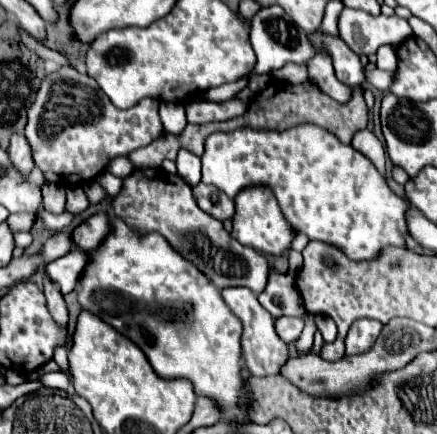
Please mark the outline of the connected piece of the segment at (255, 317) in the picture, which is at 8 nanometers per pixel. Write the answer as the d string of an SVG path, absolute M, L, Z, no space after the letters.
M225 288L221 292L225 304L231 308L231 312L241 320L243 324L243 336L241 336L241 346L243 346L243 358L245 366L253 376L271 376L277 374L279 368L287 362L289 352L287 344L277 336L273 328L273 318L267 314L267 310L257 302L257 294L245 288Z

